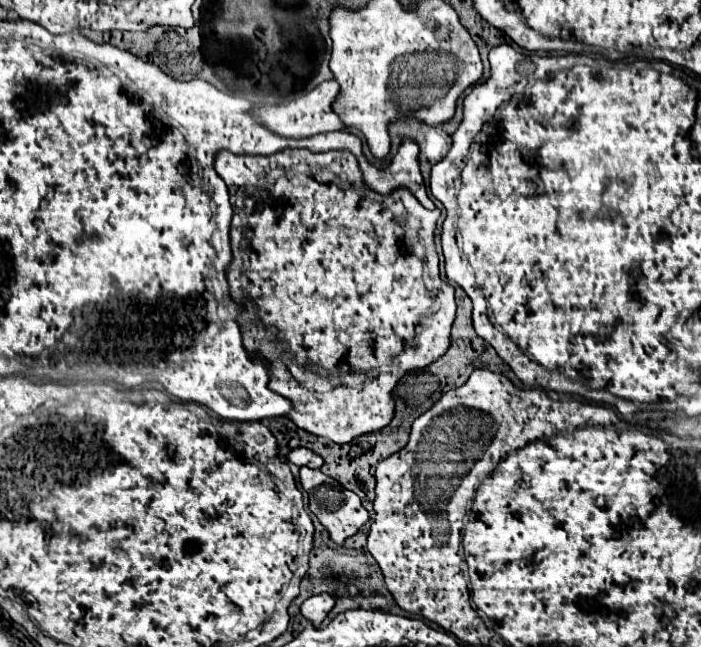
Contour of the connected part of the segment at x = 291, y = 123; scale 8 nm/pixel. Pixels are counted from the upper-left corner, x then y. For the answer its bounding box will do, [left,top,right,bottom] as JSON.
[251,79,345,139]

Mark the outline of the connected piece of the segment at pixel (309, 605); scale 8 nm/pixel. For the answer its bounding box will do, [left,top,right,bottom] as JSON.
[301,593,335,627]

